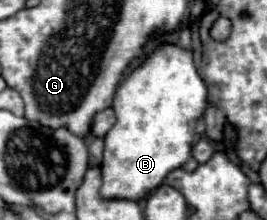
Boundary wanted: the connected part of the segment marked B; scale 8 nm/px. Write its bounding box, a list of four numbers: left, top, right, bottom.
[102,43,208,201]

